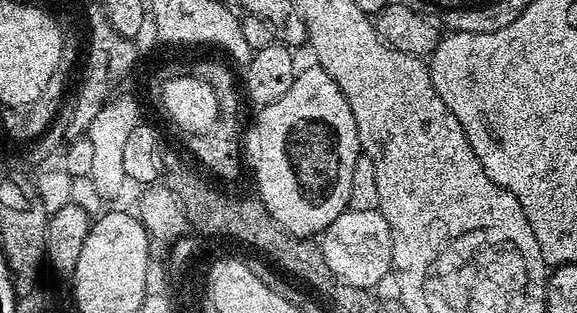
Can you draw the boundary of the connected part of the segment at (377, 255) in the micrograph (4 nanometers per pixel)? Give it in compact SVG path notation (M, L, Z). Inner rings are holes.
M348 209L319 236L319 246L327 265L331 265L331 273L344 283L366 289L376 288L376 283L385 279L385 274L393 271L391 257L391 229L380 210L350 211Z

